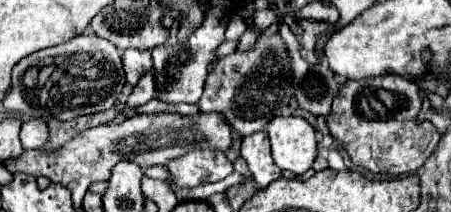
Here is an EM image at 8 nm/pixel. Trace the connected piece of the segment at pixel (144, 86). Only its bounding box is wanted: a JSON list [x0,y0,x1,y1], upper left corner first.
[128,70,154,106]

